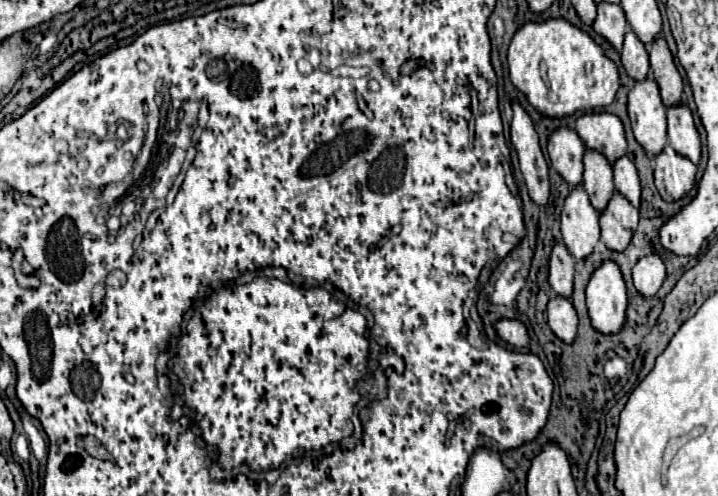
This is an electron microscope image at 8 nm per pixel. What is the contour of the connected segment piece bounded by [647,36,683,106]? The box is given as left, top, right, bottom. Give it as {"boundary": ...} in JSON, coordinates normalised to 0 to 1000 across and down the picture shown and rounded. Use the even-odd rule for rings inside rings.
{"boundary":[[[915,73],[901,101],[904,101],[904,117],[907,117],[907,145],[909,145],[909,157],[918,169],[921,198],[923,198],[926,214],[946,210],[948,190],[951,190],[948,149],[943,145],[943,137],[937,129],[937,113],[929,97],[926,77]]]}

